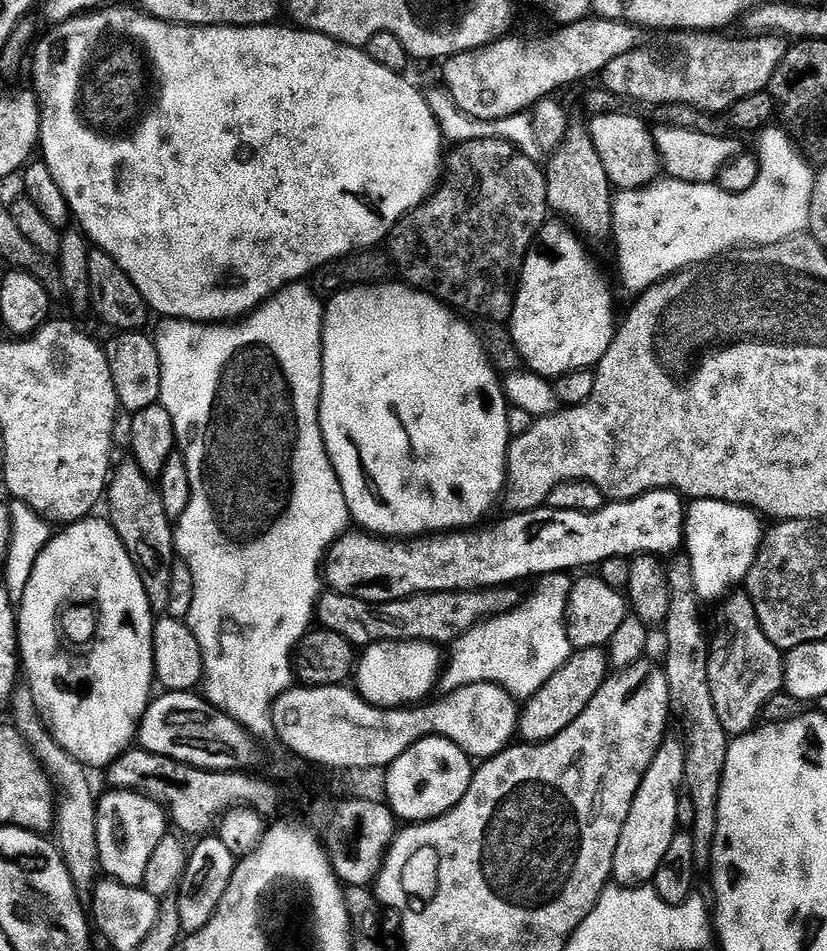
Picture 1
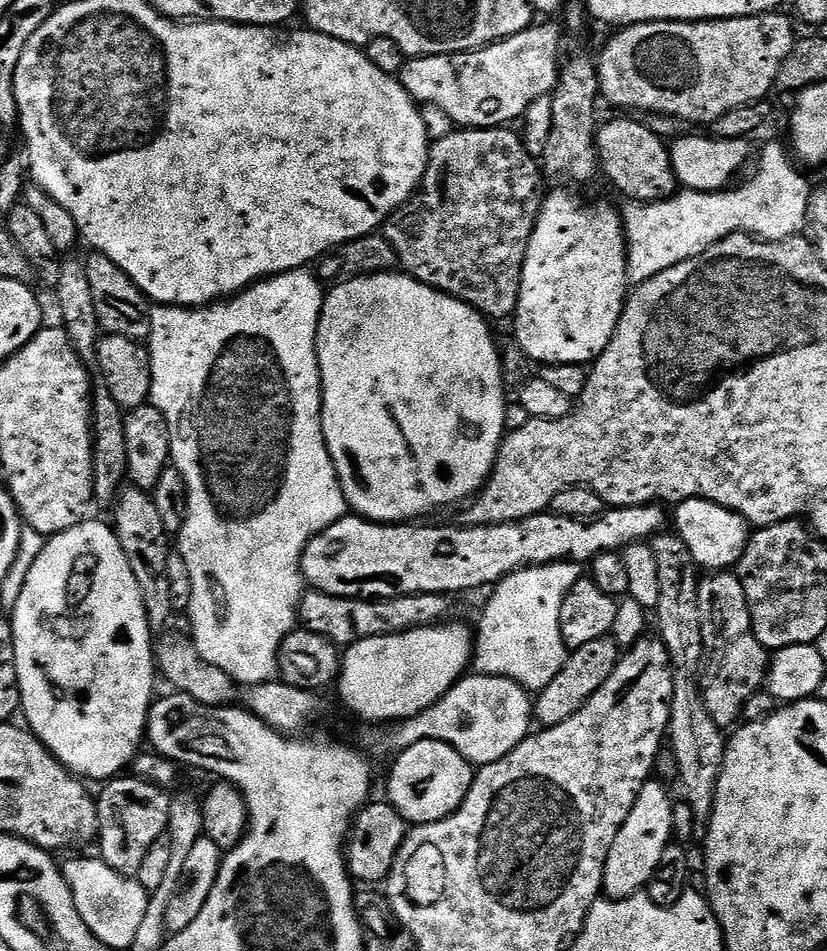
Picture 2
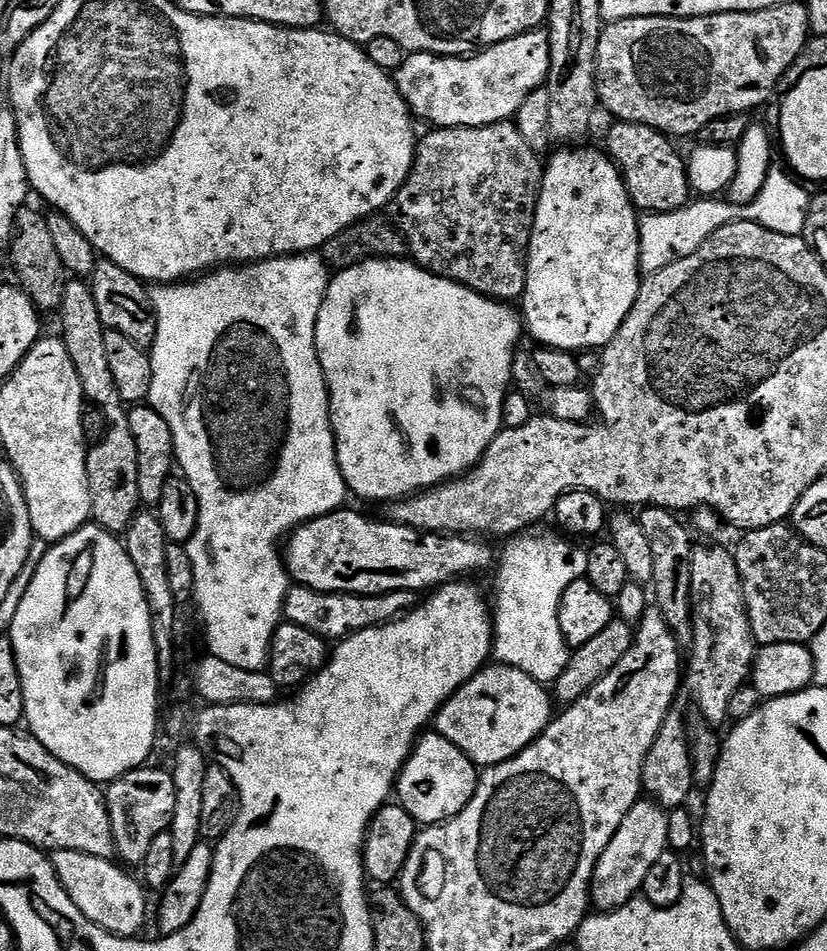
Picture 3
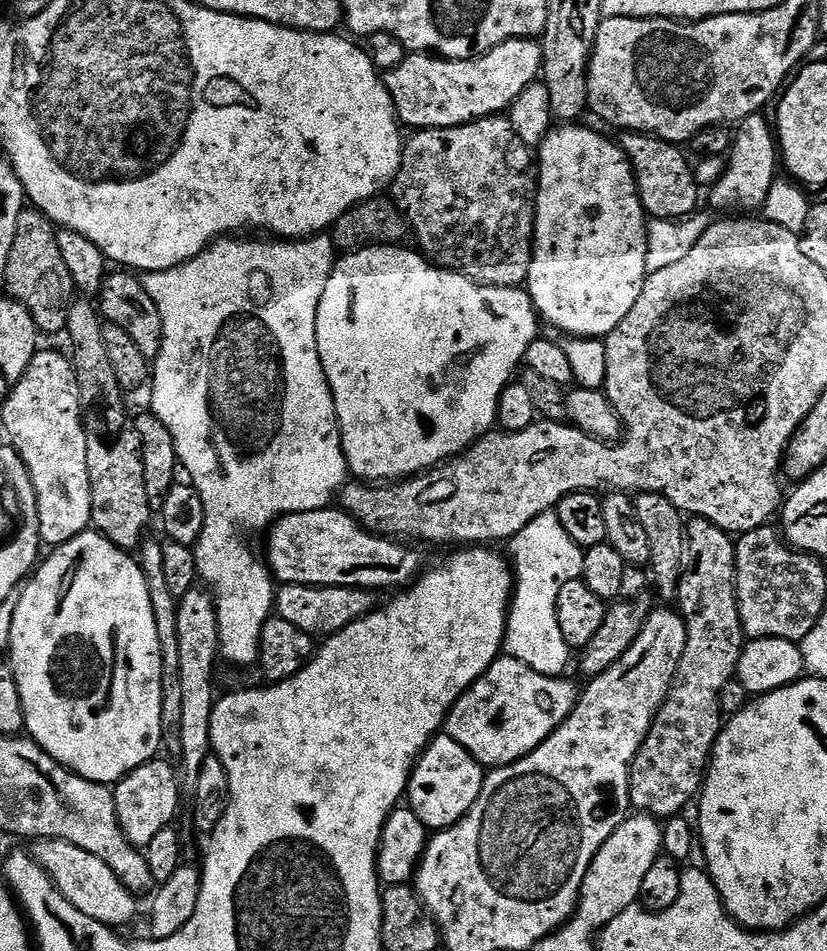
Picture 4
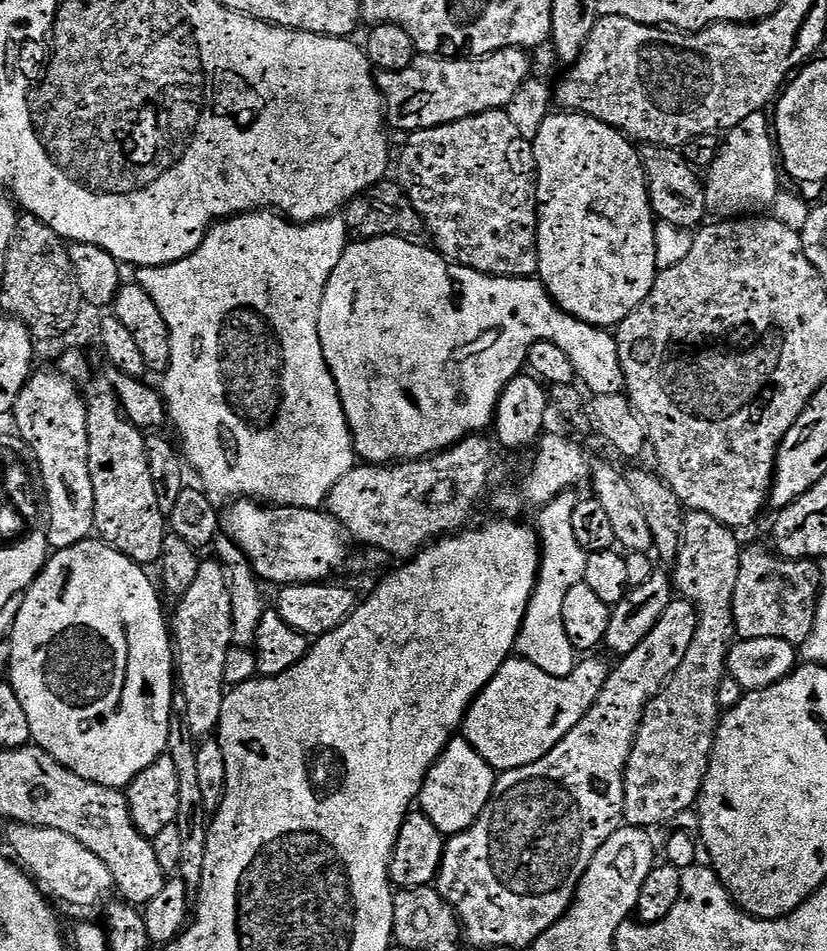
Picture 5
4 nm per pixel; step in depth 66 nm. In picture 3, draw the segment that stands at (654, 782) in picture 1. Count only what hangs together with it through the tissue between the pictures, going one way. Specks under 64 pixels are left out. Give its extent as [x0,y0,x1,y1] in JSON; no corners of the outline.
[590,798,669,912]

